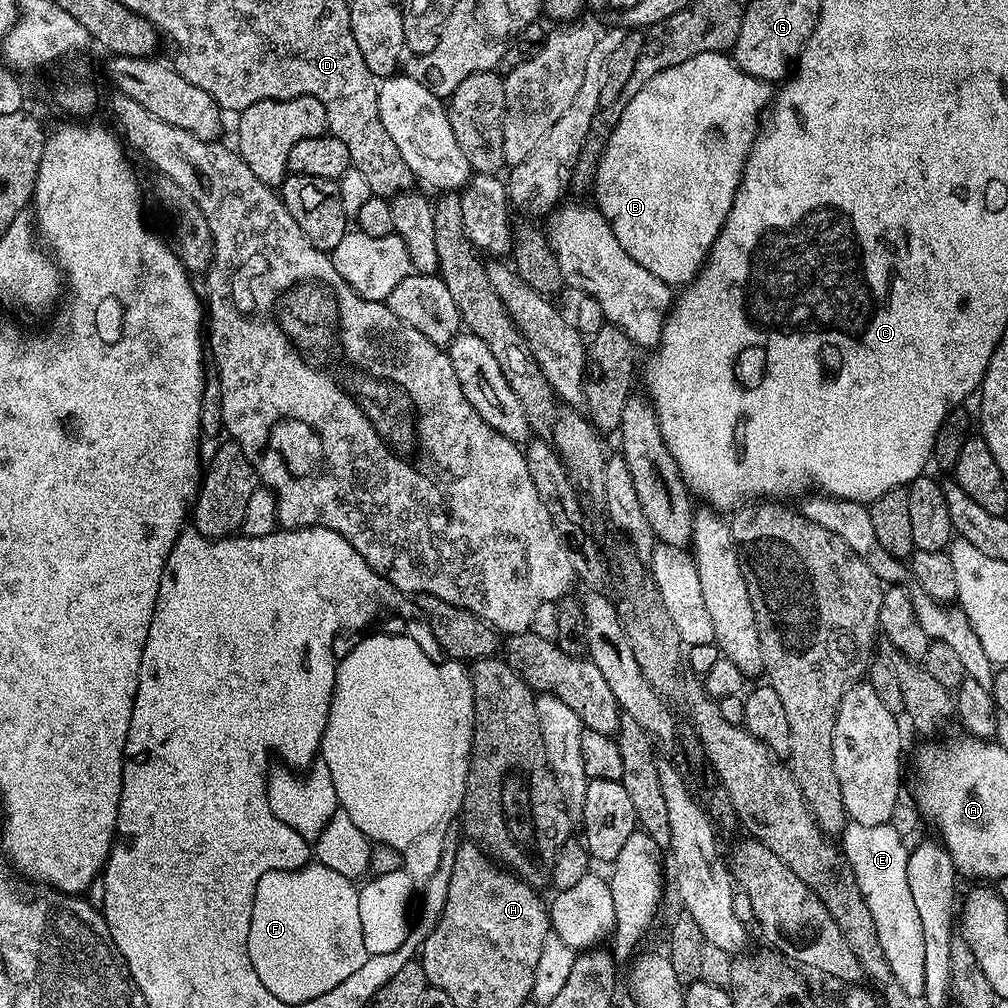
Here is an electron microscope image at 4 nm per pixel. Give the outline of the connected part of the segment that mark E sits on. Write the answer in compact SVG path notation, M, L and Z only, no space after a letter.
M851 822L845 824L842 833L842 851L848 865L854 870L854 878L858 882L858 890L862 890L864 901L870 906L870 914L874 918L874 926L878 930L878 942L882 942L882 954L886 954L886 962L890 962L890 970L906 990L906 994L919 997L924 990L925 966L922 947L922 922L918 920L918 909L914 906L914 897L910 894L910 882L906 878L906 862L909 845L904 845L900 832L892 828L891 823L882 826L862 826Z

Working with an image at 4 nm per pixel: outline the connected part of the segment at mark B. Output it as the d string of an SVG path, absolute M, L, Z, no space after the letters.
M703 52L694 58L686 58L686 62L682 62L678 66L670 66L670 70L662 70L658 74L654 74L654 78L646 81L642 90L638 90L638 94L634 94L634 98L626 101L623 105L624 109L619 109L616 125L612 128L608 143L604 146L604 152L596 162L594 173L596 201L594 204L605 216L609 226L613 228L619 245L643 269L650 270L651 274L657 275L671 286L687 286L700 275L700 269L704 267L704 261L712 251L714 242L730 214L740 179L744 173L744 163L748 160L748 152L752 149L752 144L755 142L758 129L762 124L762 113L769 107L773 96L774 92L769 81L759 80L743 72L734 63L731 55L722 52Z

